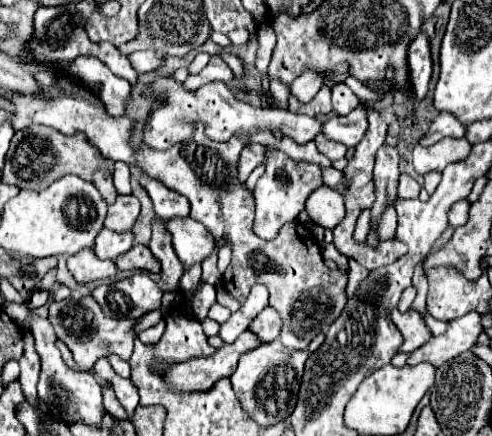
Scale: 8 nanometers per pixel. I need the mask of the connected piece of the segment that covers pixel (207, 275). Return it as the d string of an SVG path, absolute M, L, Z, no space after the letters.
M215 243L214 251L209 256L209 258L206 258L201 264L202 268L201 280L211 285L216 285L221 279L221 274L217 268L218 249L219 246L217 243Z

